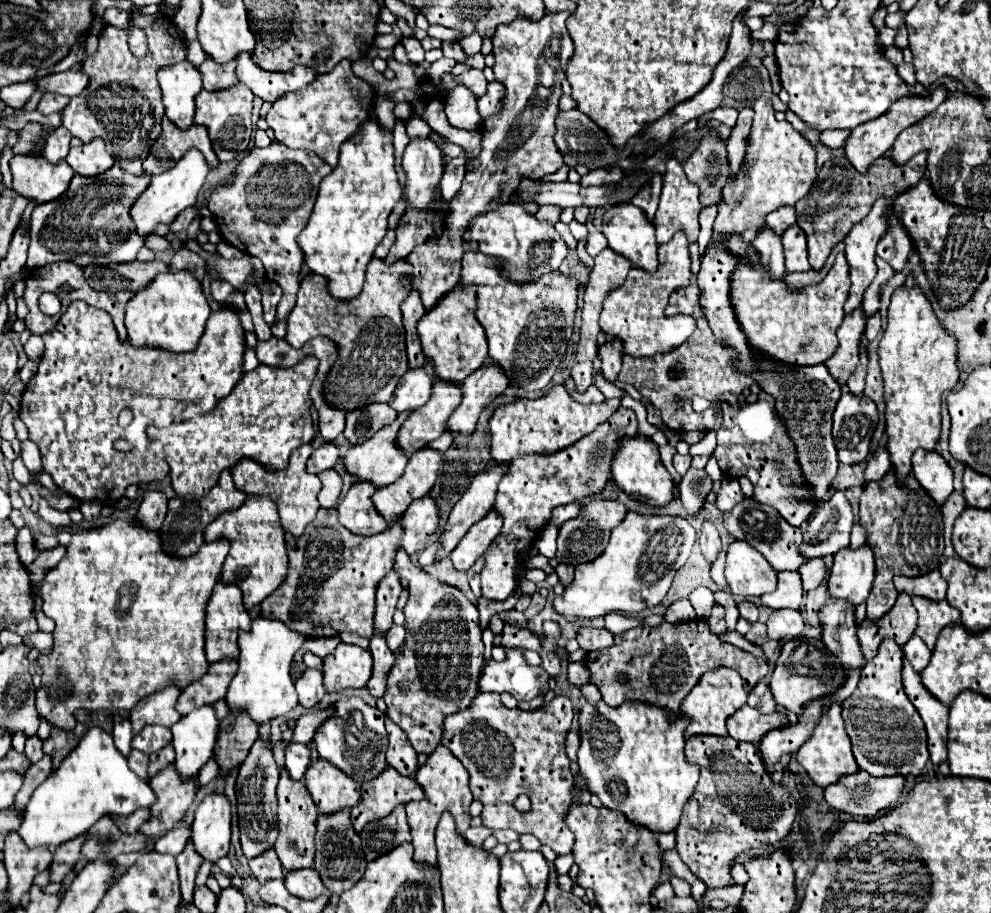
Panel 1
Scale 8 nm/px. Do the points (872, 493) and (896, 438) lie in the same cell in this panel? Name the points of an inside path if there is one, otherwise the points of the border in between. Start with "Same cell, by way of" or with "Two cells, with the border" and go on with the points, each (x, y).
Two cells, with the border (892, 471), (894, 472), (894, 477), (897, 479), (898, 487), (905, 487), (908, 477), (912, 475)

